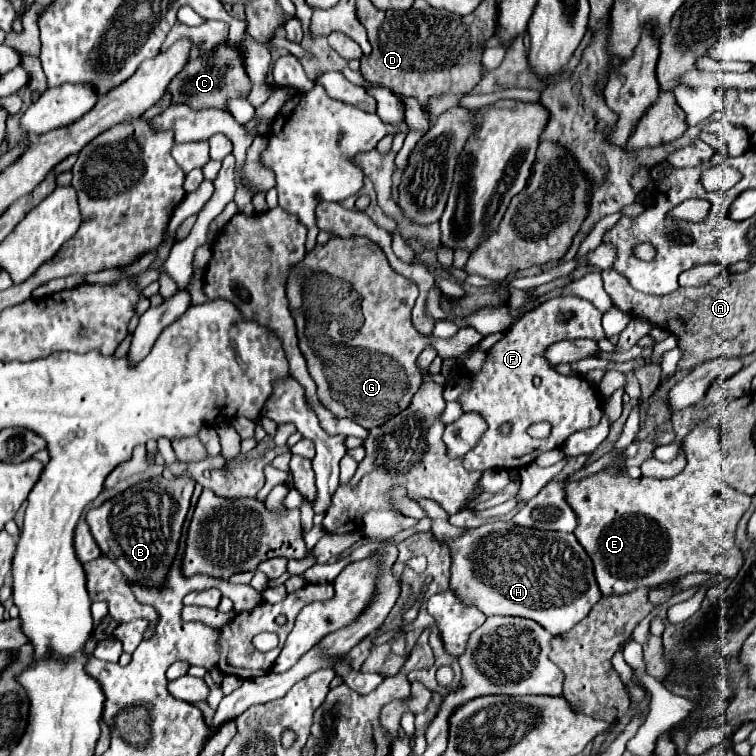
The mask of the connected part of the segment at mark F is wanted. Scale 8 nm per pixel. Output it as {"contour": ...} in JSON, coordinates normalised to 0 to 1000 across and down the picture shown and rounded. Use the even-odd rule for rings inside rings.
{"contour":[[[741,392],[720,399],[717,405],[693,415],[690,423],[675,434],[661,452],[656,452],[648,463],[646,481],[624,497],[622,519],[608,524],[614,545],[632,545],[646,558],[646,569],[635,579],[635,587],[624,593],[614,603],[616,622],[646,622],[646,619],[690,619],[709,608],[712,601],[743,593],[754,574],[765,569],[783,566],[794,558],[796,542],[788,513],[767,497],[743,497],[738,495],[728,479],[720,476],[720,463],[741,450],[799,447],[796,437],[796,413],[772,394]],[[738,413],[754,413],[757,421],[751,426],[738,423]],[[706,497],[714,497],[714,511],[706,511]],[[717,556],[733,556],[730,574],[725,579],[709,582],[698,577],[698,566]],[[675,561],[675,571],[664,574],[661,566]]]}

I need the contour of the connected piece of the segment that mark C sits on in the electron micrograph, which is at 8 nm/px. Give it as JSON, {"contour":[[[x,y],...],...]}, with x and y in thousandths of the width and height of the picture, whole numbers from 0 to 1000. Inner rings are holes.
{"contour":[[[291,58],[275,77],[259,77],[251,79],[243,93],[225,108],[225,122],[228,122],[228,135],[238,138],[246,135],[254,143],[299,143],[299,132],[307,127],[325,127],[331,119],[331,106],[323,95],[320,74],[302,63],[299,58]]]}

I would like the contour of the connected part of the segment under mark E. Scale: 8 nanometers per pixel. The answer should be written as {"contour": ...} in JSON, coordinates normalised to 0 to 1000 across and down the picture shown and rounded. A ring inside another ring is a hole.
{"contour":[[[921,563],[905,579],[907,619],[884,635],[870,632],[833,632],[831,624],[810,624],[799,619],[783,630],[751,640],[749,659],[765,683],[762,712],[778,730],[786,746],[786,759],[796,788],[817,788],[841,778],[870,775],[910,757],[939,757],[963,762],[981,749],[981,730],[971,722],[971,701],[987,672],[992,656],[974,651],[952,635],[952,614],[958,608],[958,590],[952,566]]]}

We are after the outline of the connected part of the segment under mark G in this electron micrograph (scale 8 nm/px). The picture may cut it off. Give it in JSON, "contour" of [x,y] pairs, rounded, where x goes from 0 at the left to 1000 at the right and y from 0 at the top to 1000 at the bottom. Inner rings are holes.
{"contour":[[[481,312],[439,315],[431,323],[418,323],[415,331],[410,331],[402,344],[397,344],[397,349],[384,354],[378,394],[394,431],[397,463],[407,479],[407,492],[421,511],[423,532],[442,550],[466,553],[487,569],[508,561],[542,534],[545,524],[558,508],[558,495],[550,484],[550,474],[566,455],[579,463],[582,474],[606,474],[619,466],[624,455],[638,450],[638,442],[624,431],[608,434],[598,447],[590,450],[556,442],[542,423],[548,397],[553,394],[553,378],[532,362],[521,360],[505,328]],[[458,460],[481,460],[503,468],[468,468]]]}

